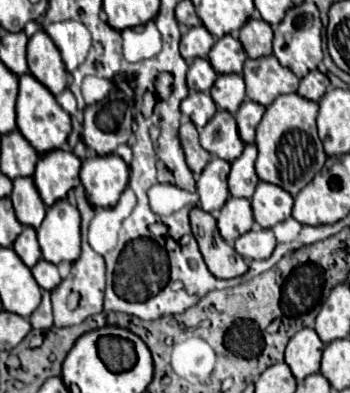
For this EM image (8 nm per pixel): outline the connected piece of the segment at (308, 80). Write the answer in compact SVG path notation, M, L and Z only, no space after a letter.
M310 71L302 81L300 81L300 89L298 93L304 97L304 99L310 99L310 101L318 101L326 89L330 87L330 81L326 75L322 75L320 71Z

